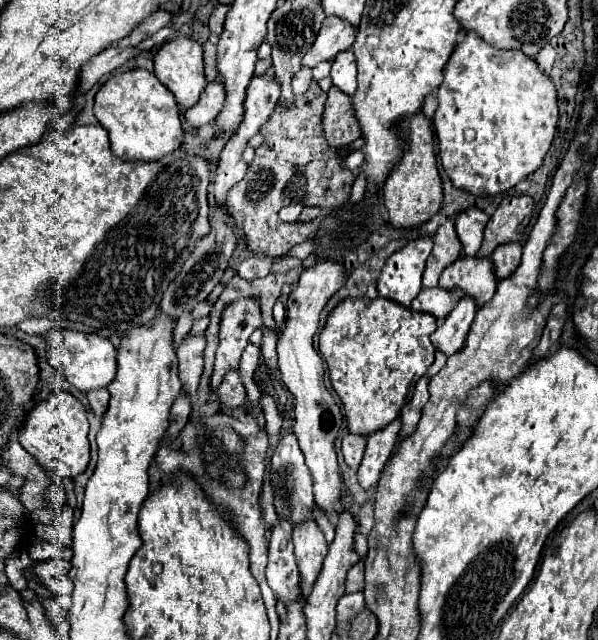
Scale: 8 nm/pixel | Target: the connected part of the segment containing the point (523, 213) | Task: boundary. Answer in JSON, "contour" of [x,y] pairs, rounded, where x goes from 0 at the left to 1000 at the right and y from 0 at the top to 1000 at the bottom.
{"contour":[[[849,305],[823,336],[809,361],[809,380],[799,398],[816,402],[829,389],[829,383],[870,377],[876,358],[886,348],[893,330],[893,311],[886,305]]]}

